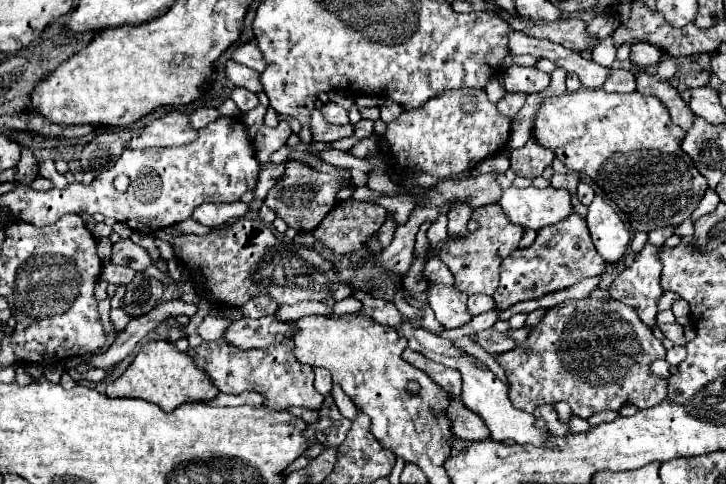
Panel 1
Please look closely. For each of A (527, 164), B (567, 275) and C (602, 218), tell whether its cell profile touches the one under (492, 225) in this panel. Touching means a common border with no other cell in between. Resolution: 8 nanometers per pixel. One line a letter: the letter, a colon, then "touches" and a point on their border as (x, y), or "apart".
A: apart
B: touches (499, 269)
C: apart

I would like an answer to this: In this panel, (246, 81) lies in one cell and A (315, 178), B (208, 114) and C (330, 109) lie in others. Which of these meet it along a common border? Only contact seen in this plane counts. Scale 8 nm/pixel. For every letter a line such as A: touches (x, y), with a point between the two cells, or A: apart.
A: apart
B: apart
C: apart

